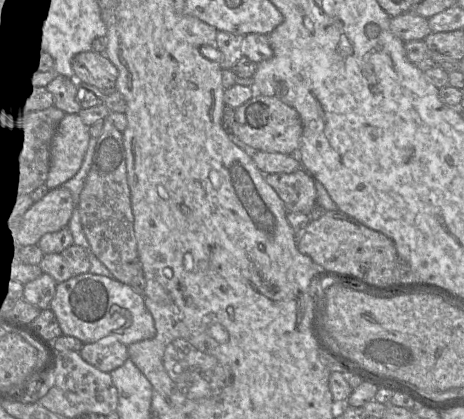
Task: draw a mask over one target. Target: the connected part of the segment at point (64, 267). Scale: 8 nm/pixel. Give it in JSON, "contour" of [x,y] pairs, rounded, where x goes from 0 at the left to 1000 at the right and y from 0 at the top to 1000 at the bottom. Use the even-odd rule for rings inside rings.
{"contour":[[[159,580],[129,604],[95,606],[84,635],[91,652],[108,656],[123,675],[194,644],[188,601]]]}

